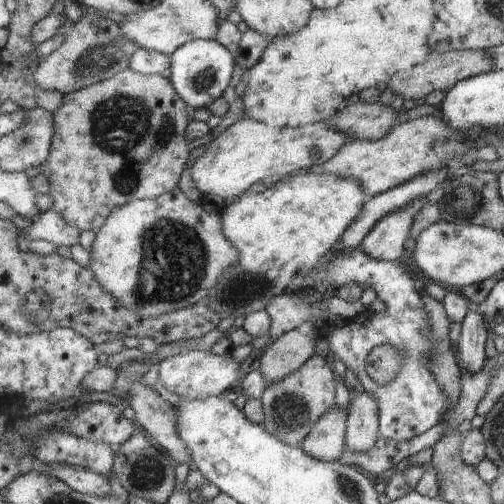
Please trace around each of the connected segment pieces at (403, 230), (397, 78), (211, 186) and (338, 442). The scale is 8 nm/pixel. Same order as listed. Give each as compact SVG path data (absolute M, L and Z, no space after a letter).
M416 201L405 208L389 212L379 222L375 222L375 226L361 240L359 250L379 262L400 262L411 230L413 213L421 202Z
M458 50L438 53L431 51L429 60L423 64L416 64L413 68L397 71L389 80L386 87L393 96L400 96L403 100L416 100L418 103L432 90L448 91L460 80L477 76L491 70L491 58L485 56L483 51Z
M244 118L222 130L205 146L202 156L191 165L191 181L202 196L213 194L224 202L231 196L235 198L247 192L249 186L261 178L282 178L320 165L353 139L333 128L325 128L321 121L299 128L275 129Z
M331 406L329 412L319 416L311 432L298 444L299 450L307 456L323 462L340 462L344 447L346 409Z

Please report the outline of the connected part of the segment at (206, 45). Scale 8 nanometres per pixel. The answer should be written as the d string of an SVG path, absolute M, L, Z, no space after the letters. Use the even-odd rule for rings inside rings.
M195 39L186 42L171 56L170 81L174 84L179 96L186 100L187 106L196 110L207 108L222 96L229 84L231 72L233 72L233 58L229 52L214 40Z

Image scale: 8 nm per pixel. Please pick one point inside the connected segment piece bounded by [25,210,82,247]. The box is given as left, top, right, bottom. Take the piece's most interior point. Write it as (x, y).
(49, 226)

